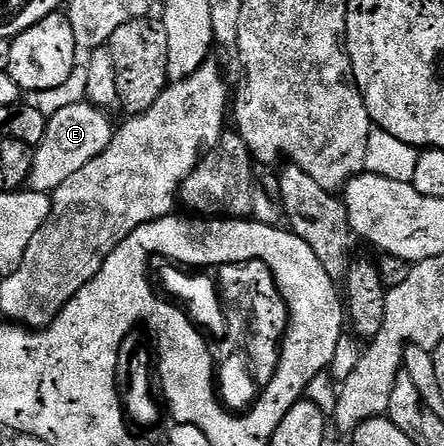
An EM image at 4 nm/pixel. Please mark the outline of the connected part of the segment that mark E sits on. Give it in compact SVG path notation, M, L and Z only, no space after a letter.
M88 103L63 107L47 123L47 135L43 135L43 143L39 143L33 150L33 170L29 176L28 188L35 193L52 194L75 171L87 167L95 155L99 155L111 143L115 132L115 125L109 122L110 114L103 108L97 108Z

